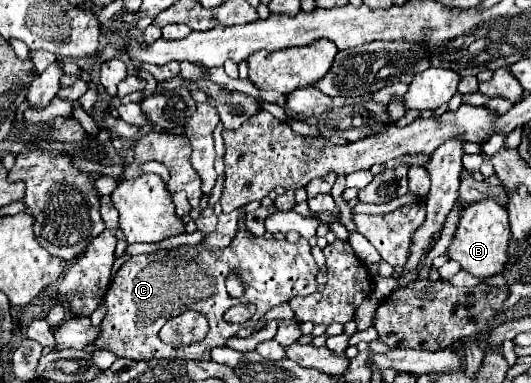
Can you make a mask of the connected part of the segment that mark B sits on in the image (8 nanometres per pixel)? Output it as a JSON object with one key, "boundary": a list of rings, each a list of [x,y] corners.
{"boundary":[[[484,200],[464,206],[454,234],[454,242],[448,248],[448,256],[450,260],[458,262],[462,270],[470,272],[476,278],[492,278],[506,272],[508,244],[510,244],[510,224],[506,216],[506,208],[502,208],[494,200]]]}

